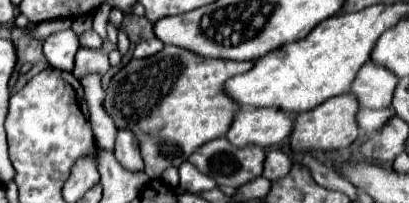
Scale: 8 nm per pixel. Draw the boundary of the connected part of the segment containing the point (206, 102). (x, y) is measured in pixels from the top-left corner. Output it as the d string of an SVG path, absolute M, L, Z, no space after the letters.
M165 47L147 59L131 59L109 83L105 111L117 127L127 127L139 137L145 173L151 179L161 177L167 167L179 167L205 141L223 137L239 103L225 93L225 81L245 73L255 61L207 59L189 49Z

